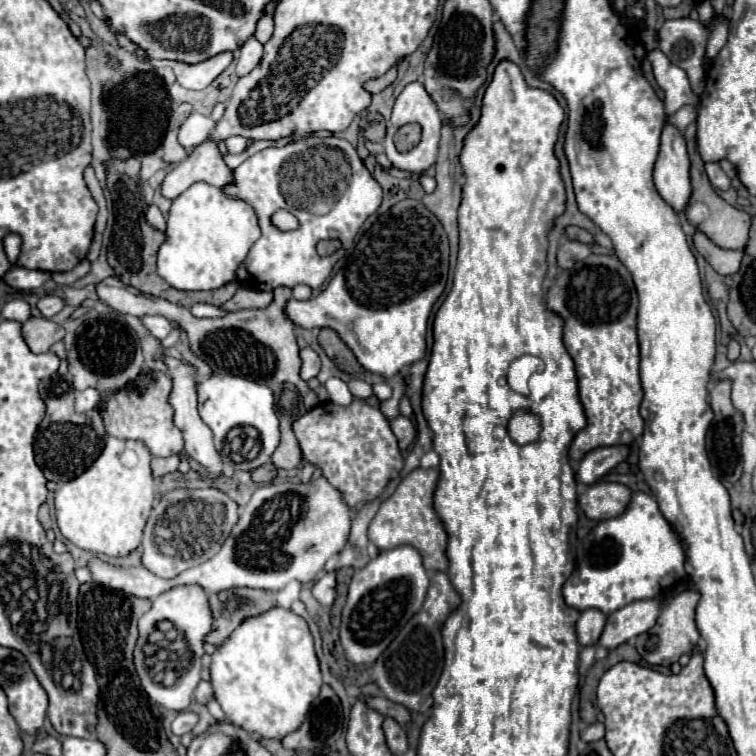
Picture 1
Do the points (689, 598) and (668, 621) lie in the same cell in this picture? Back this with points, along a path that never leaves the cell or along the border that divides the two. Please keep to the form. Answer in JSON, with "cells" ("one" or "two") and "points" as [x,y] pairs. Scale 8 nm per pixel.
{"cells":"one","points":[[670,612]]}

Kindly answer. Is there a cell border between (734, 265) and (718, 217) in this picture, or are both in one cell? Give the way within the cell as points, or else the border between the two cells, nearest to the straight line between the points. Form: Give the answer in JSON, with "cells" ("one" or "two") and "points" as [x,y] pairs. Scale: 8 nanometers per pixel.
{"cells":"two","points":[[698,231],[705,233],[706,237],[710,238],[710,241],[713,241],[716,245],[718,245],[718,247],[721,247],[723,250],[744,250]]}

